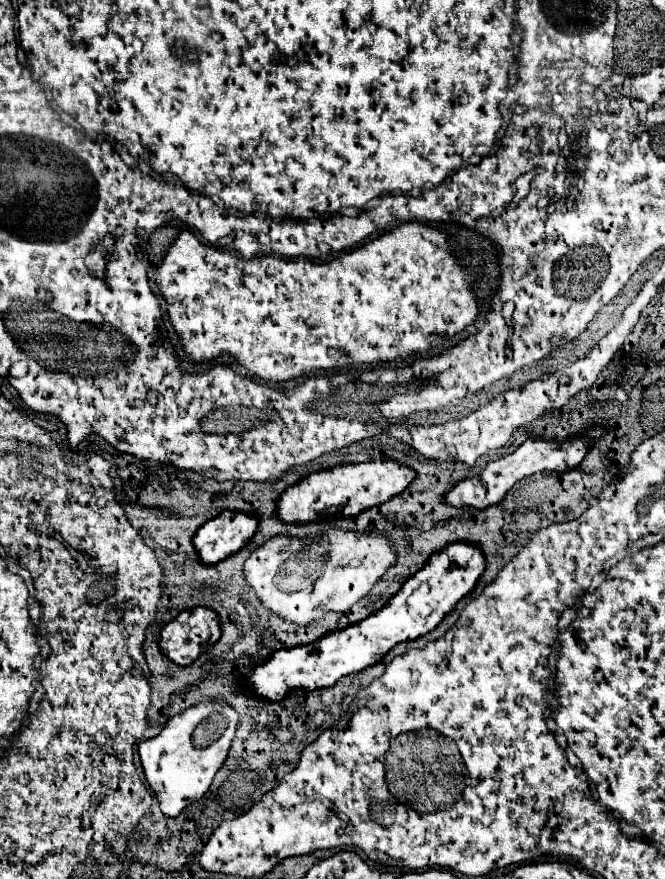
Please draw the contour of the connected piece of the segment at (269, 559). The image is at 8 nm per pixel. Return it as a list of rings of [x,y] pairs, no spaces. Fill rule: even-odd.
[[[331,529],[325,531],[321,539],[271,537],[245,561],[243,575],[265,609],[287,623],[305,627],[311,621],[321,621],[329,611],[345,613],[351,609],[355,601],[371,591],[393,561],[395,551],[387,537],[379,533],[363,535]]]

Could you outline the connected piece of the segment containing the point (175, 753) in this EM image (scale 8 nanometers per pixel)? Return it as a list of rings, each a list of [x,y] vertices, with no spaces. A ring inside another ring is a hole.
[[[201,703],[201,705],[195,705],[191,709],[185,709],[179,715],[171,717],[159,735],[139,741],[137,751],[139,751],[143,771],[145,771],[145,779],[149,783],[149,789],[157,797],[159,809],[163,811],[163,815],[177,817],[187,805],[199,801],[207,793],[215,773],[221,769],[221,765],[229,753],[229,747],[231,747],[235,729],[237,729],[237,719],[239,719],[239,715],[229,705]],[[201,723],[205,723],[205,725],[211,723],[209,729],[213,729],[213,727],[215,729],[213,729],[213,733],[203,731],[203,741],[195,743],[195,729]]]

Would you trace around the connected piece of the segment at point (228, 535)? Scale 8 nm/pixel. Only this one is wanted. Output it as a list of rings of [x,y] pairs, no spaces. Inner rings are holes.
[[[223,511],[193,535],[193,547],[203,565],[213,565],[237,553],[257,531],[257,519],[249,513]]]

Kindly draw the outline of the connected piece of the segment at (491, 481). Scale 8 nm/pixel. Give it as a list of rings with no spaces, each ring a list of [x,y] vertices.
[[[593,427],[589,429],[583,439],[577,437],[577,439],[571,439],[571,441],[563,441],[563,443],[557,443],[557,441],[543,441],[543,439],[527,439],[515,453],[503,457],[503,459],[497,459],[497,461],[491,461],[485,471],[479,475],[479,477],[473,477],[473,479],[465,479],[461,483],[457,483],[451,491],[447,491],[443,495],[443,501],[445,505],[451,505],[451,507],[457,507],[457,509],[465,509],[465,507],[473,507],[473,509],[487,509],[487,507],[493,507],[493,505],[499,505],[507,491],[517,483],[521,481],[523,477],[529,477],[533,473],[541,473],[541,471],[555,471],[555,473],[563,473],[563,471],[569,471],[569,469],[575,469],[585,453],[589,451],[589,447],[603,435],[603,429],[601,427]]]

